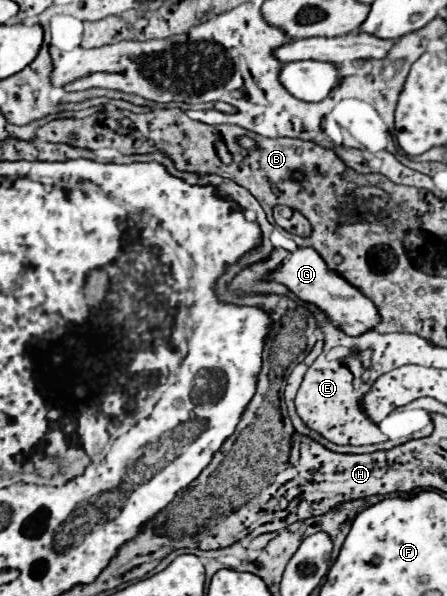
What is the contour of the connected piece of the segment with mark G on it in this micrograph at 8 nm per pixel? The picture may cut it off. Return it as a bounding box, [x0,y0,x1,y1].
[271,248,381,336]

